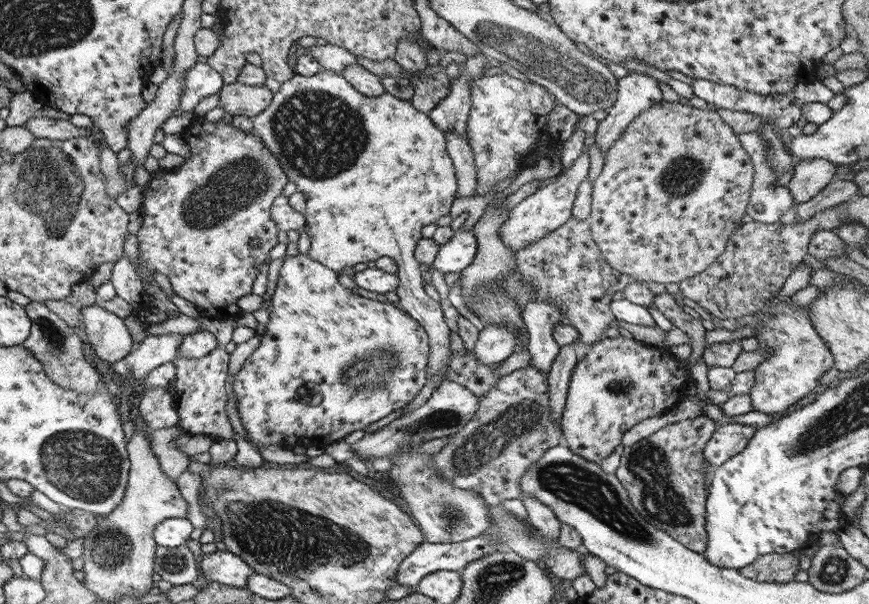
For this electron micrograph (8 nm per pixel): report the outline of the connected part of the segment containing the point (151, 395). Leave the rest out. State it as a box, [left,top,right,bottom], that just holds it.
[139,388,178,431]

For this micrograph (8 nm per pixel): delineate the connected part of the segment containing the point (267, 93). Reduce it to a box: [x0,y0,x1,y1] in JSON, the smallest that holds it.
[218,82,273,118]

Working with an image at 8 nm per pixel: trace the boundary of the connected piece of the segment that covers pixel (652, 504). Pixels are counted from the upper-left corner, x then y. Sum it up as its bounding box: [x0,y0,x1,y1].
[615,415,718,555]

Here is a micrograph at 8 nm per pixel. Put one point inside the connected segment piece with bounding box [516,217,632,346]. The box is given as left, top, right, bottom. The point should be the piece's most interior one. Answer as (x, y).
(566, 266)

